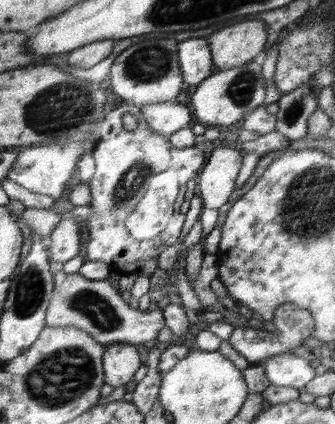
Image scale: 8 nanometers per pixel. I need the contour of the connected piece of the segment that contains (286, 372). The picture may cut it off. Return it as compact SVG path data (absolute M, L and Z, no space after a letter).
M287 354L277 355L262 365L265 367L265 377L272 385L301 391L315 378L315 369L309 362L294 354Z

